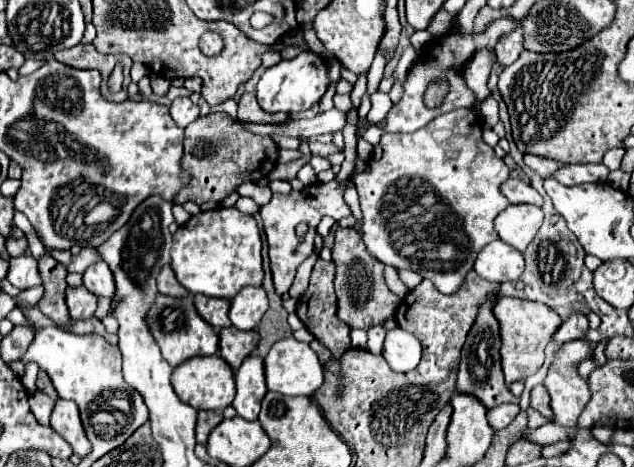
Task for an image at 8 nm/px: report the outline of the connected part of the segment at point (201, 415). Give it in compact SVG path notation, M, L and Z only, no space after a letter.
M200 410L200 412L198 412L198 424L196 424L196 442L206 444L208 434L210 434L210 432L214 430L214 426L218 426L218 422L222 422L222 420L224 420L222 410L210 410L210 412Z

